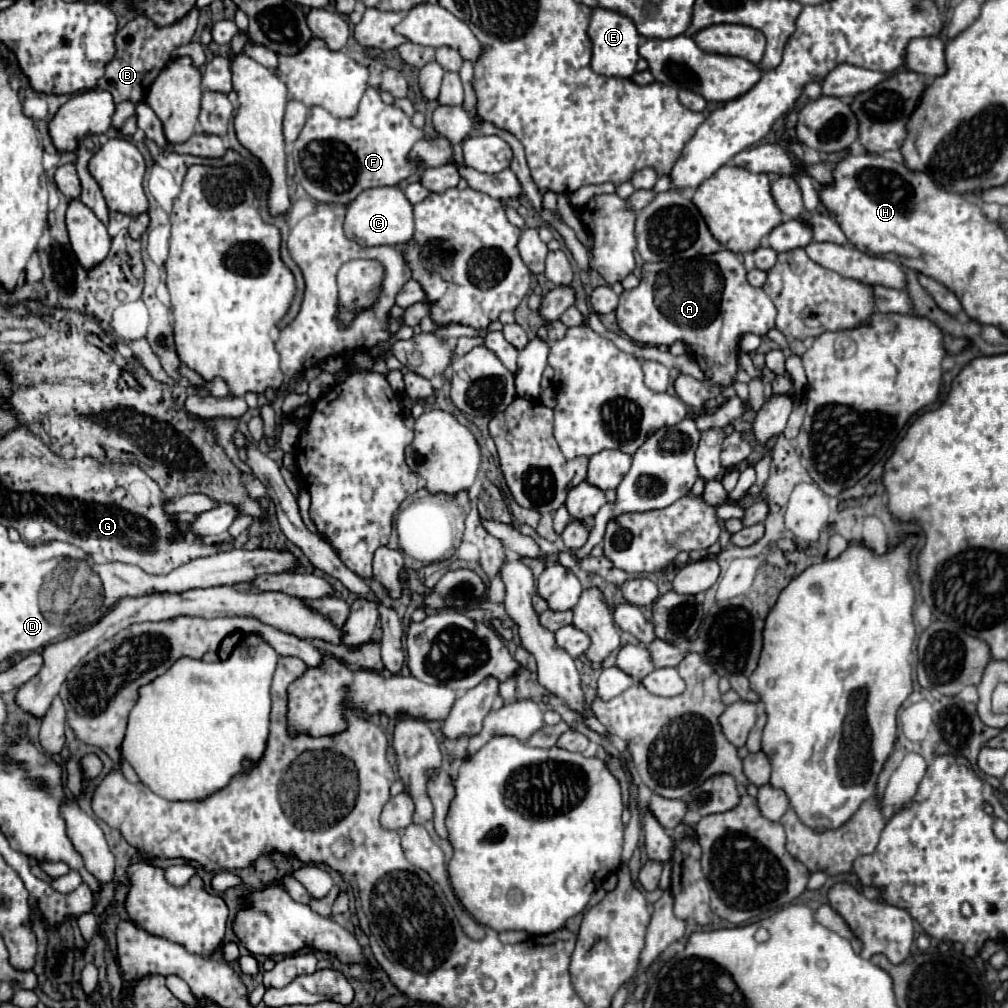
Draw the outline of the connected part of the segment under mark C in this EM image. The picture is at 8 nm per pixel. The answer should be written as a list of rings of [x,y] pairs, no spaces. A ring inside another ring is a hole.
[[[399,186],[369,188],[361,192],[349,206],[345,218],[345,236],[361,246],[397,246],[413,238],[413,204],[405,198]]]

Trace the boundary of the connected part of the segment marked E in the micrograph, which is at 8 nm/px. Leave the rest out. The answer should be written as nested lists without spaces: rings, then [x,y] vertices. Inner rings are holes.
[[[595,8],[589,24],[589,38],[593,42],[593,58],[591,58],[591,68],[597,74],[603,76],[621,76],[621,78],[631,78],[639,60],[639,44],[641,44],[641,34],[637,32],[635,24],[631,18],[605,10],[605,8]]]

